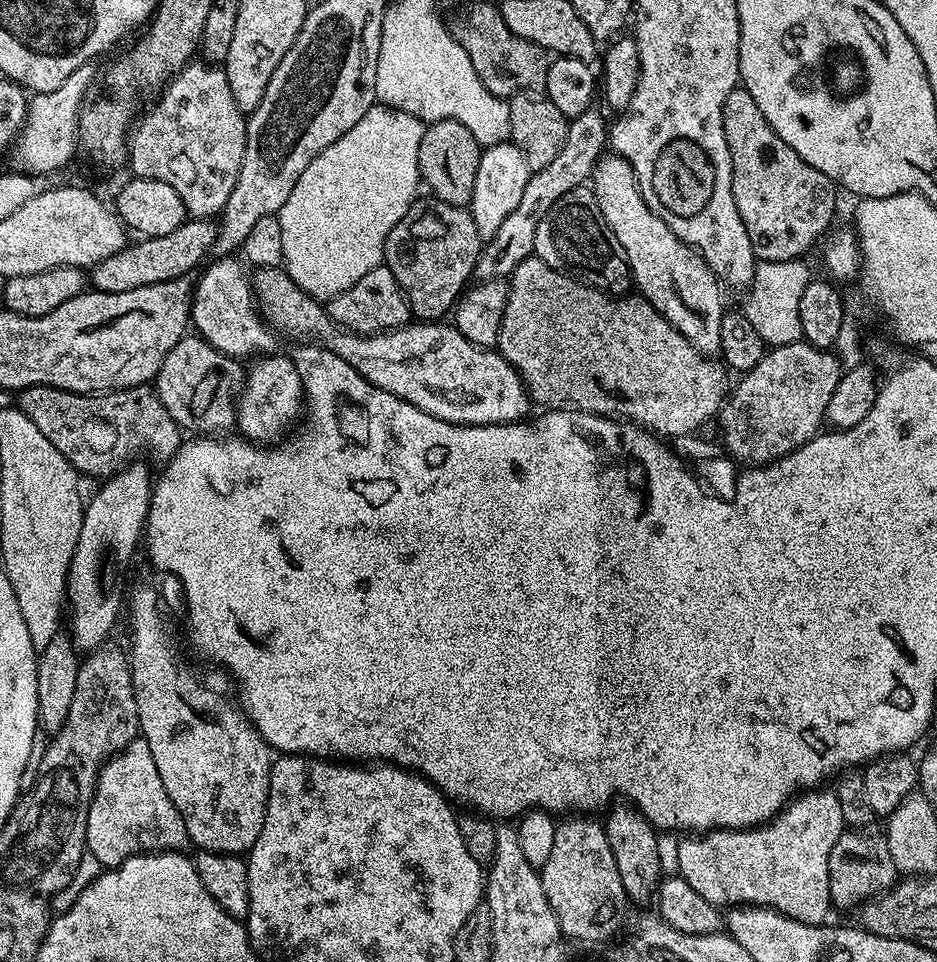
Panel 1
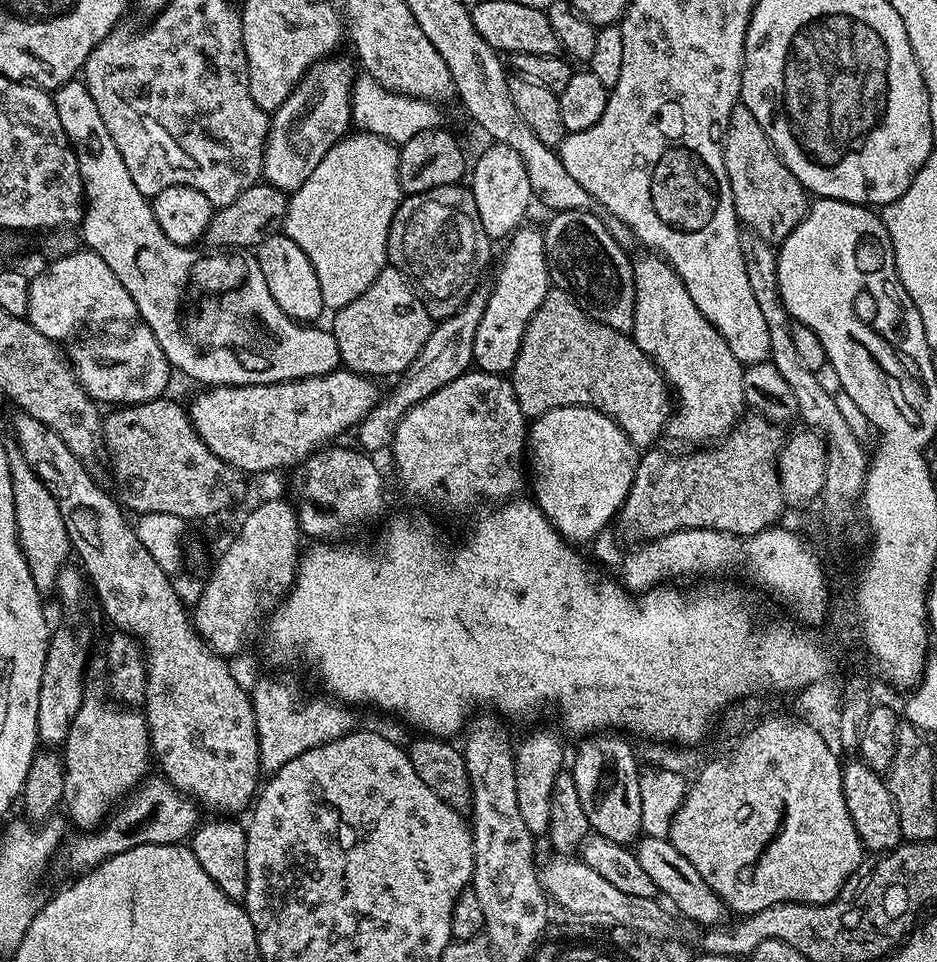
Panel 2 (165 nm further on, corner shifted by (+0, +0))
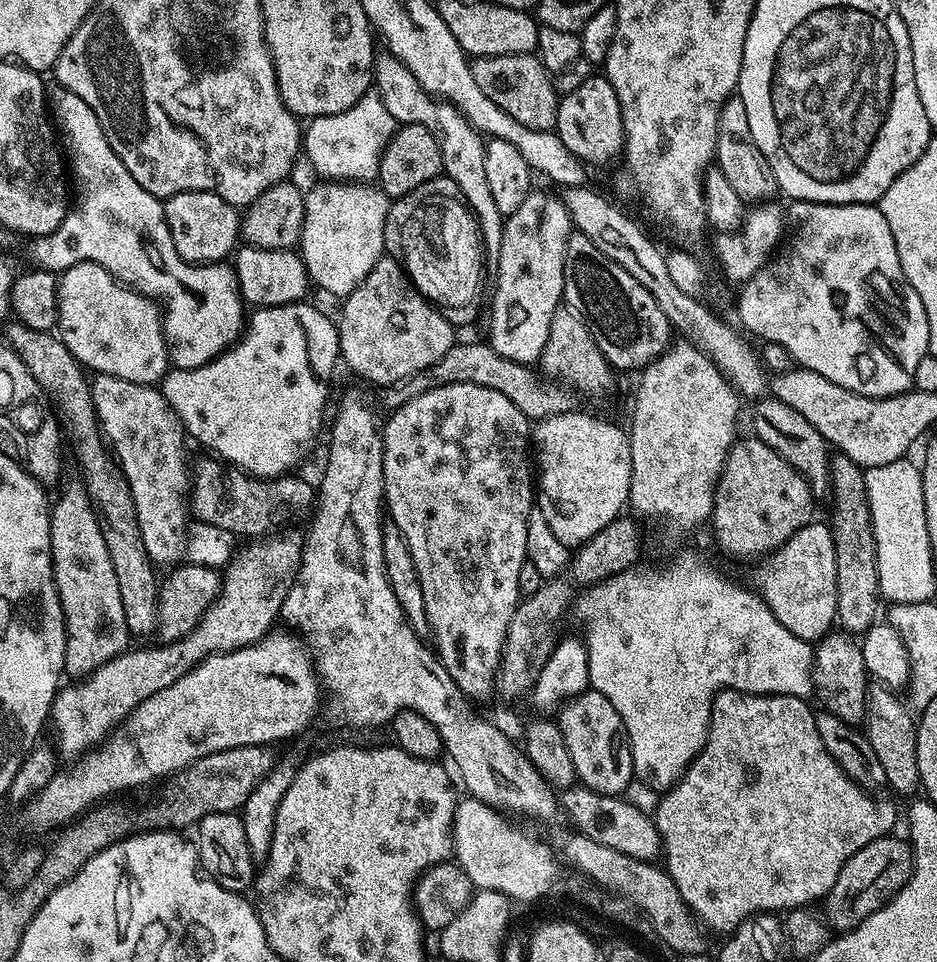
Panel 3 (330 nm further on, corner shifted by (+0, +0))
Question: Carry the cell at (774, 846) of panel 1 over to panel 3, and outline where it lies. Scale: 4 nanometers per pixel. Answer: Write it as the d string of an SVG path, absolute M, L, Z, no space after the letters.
M726 688L714 698L712 717L708 723L708 741L702 751L694 757L688 771L673 788L667 789L654 811L656 829L662 845L662 864L670 874L674 886L678 886L678 894L686 902L688 909L705 929L713 928L723 934L735 933L742 921L755 917L757 912L779 913L779 908L791 910L803 908L813 902L823 901L834 886L842 866L862 846L874 842L874 838L882 838L893 831L896 824L896 808L888 800L875 800L875 795L857 786L852 779L830 758L830 750L822 746L822 738L818 734L816 712L808 705L807 699L798 696L770 696L755 692L735 692Z

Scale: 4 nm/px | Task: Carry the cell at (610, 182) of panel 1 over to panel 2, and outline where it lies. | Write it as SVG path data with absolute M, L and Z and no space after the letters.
M644 254L632 265L634 274L634 326L630 333L633 340L647 356L652 357L652 363L659 368L665 380L674 389L674 411L668 418L667 435L681 440L688 446L708 446L719 442L728 435L741 419L745 411L744 395L742 394L742 378L745 365L730 354L730 346L718 334L718 330L704 317L702 310L694 306L694 298L686 294L686 286L682 278L668 264L667 260L659 254Z

